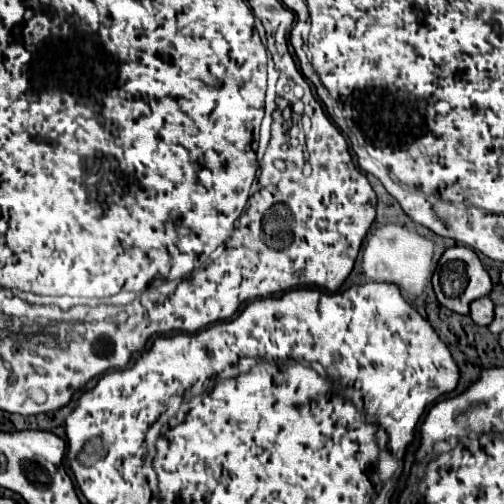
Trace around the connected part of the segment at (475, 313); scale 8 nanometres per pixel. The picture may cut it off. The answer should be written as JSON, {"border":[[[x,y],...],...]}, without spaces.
{"border":[[[482,296],[470,304],[470,318],[478,326],[488,326],[488,322],[492,322],[492,314],[494,314],[494,304],[488,296]]]}

